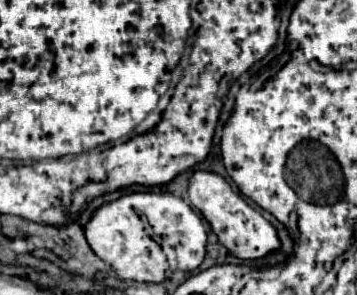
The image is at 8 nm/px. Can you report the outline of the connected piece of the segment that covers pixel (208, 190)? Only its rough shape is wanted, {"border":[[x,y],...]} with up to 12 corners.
{"border":[[195,171],[189,201],[233,257],[281,247],[221,175]]}

